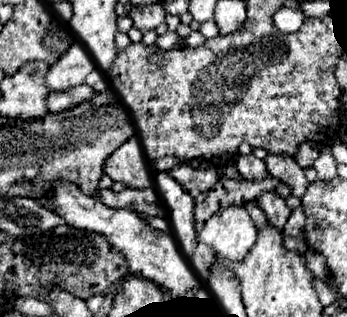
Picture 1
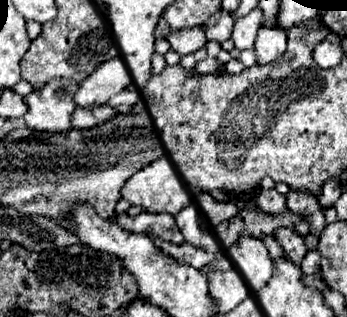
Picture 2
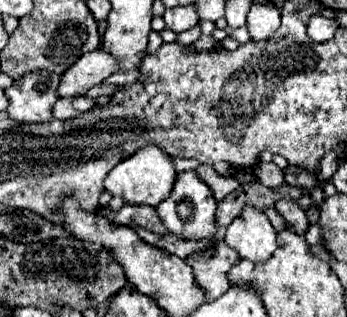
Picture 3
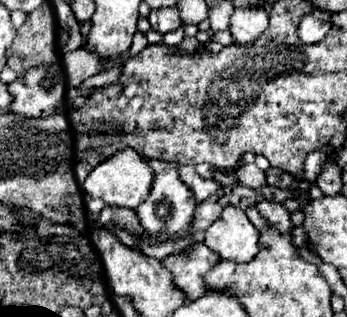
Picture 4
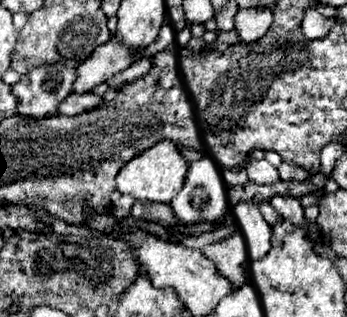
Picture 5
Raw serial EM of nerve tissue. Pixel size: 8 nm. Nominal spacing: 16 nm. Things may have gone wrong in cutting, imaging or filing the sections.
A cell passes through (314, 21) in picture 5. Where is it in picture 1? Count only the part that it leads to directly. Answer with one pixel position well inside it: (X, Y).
(288, 21)

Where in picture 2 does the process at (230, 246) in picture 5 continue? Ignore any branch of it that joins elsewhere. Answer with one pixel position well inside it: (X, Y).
(229, 289)

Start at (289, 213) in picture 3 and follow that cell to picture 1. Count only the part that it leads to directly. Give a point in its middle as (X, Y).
(277, 212)

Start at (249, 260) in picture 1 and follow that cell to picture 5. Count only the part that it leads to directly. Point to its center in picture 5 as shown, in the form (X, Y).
(303, 295)

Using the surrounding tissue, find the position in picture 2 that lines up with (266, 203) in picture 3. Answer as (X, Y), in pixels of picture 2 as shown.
(264, 229)

